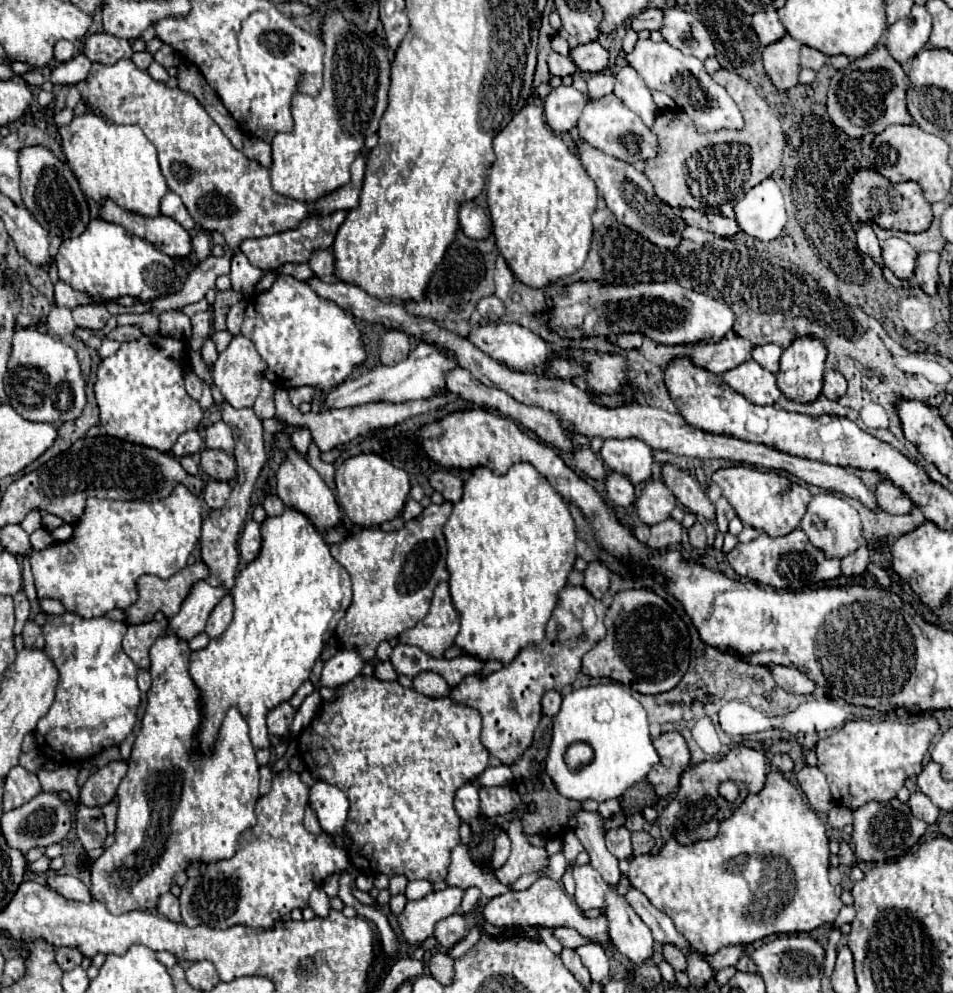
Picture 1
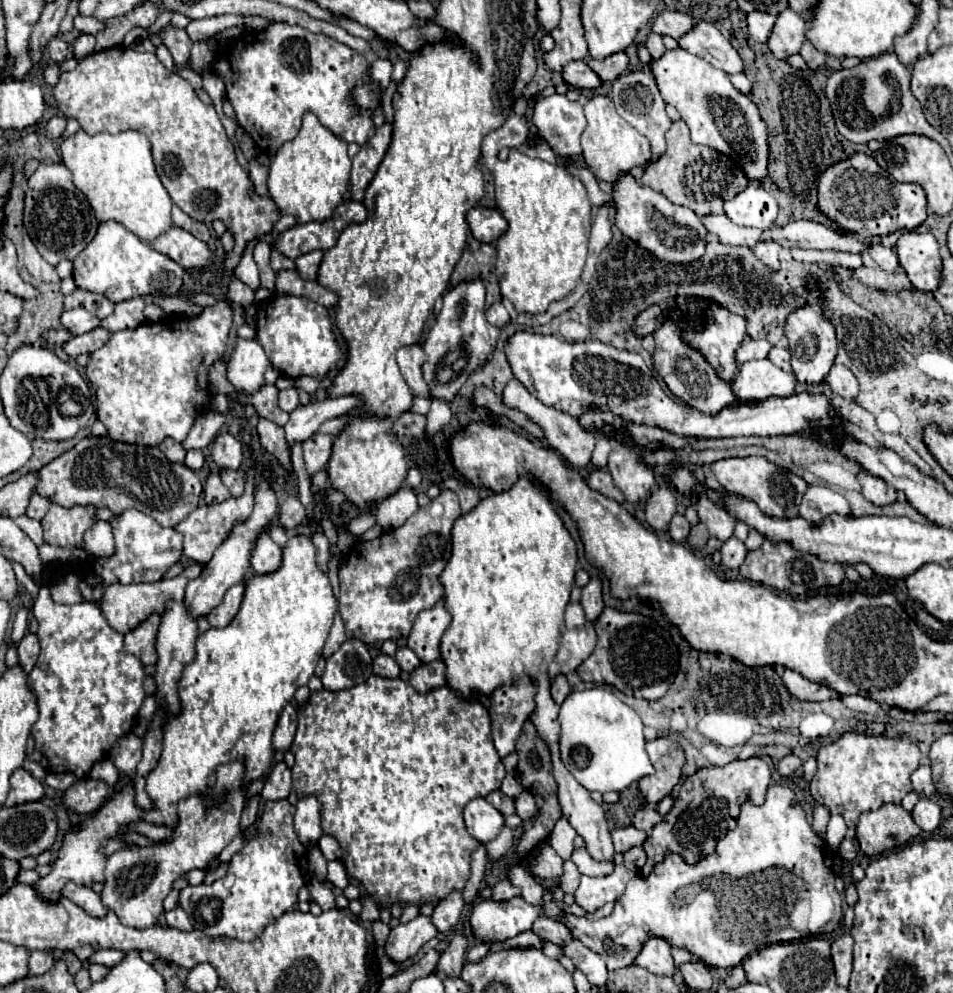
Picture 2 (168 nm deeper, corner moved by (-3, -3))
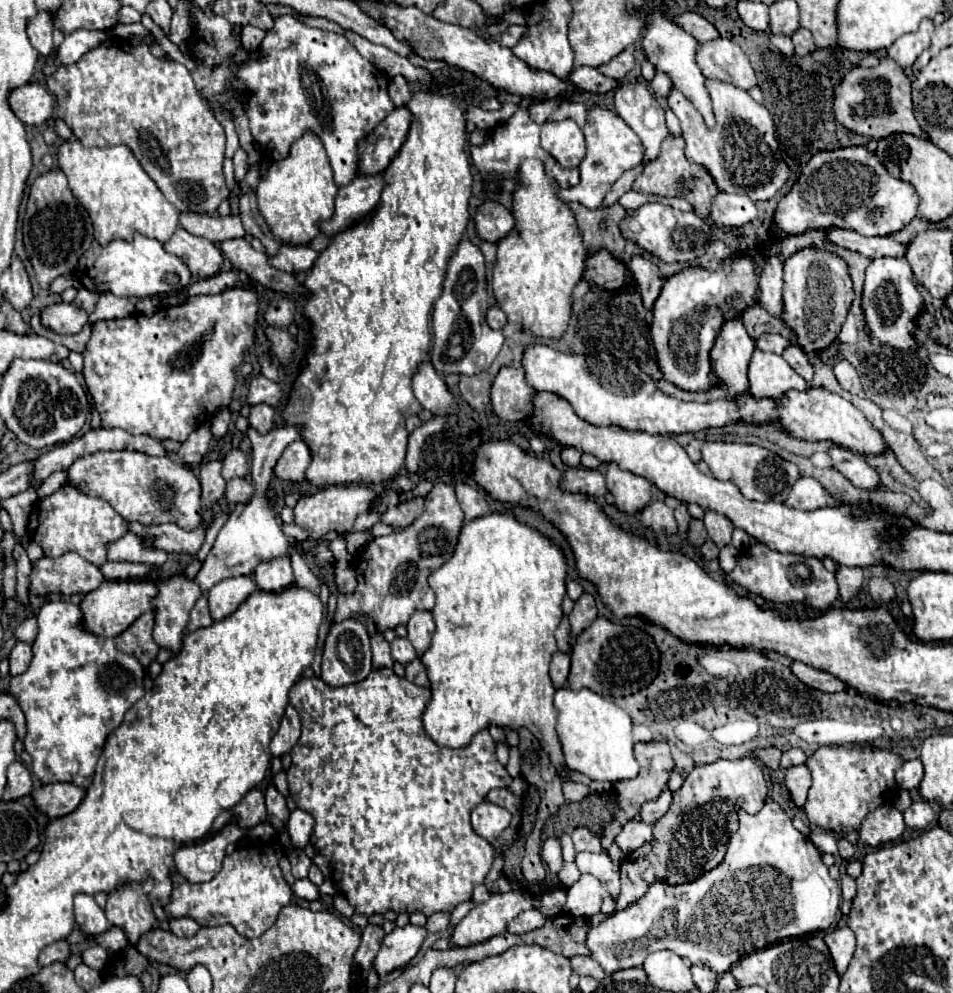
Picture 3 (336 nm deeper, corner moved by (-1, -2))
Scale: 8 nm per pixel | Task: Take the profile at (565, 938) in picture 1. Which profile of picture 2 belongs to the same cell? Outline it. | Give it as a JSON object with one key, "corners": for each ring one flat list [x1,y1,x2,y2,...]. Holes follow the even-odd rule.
{"corners":[[540,917,534,921,532,925,532,931,544,939,544,941,550,941,554,945,568,945,572,941,572,933,570,929,564,925,564,923,558,923,558,921,552,921,552,919,546,919,546,917]]}

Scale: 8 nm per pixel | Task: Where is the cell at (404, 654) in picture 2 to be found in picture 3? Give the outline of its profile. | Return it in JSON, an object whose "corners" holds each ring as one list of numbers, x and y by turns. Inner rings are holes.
{"corners":[[394,638,390,642,390,648,392,648,392,658,400,664,408,664,412,662,414,658,418,658,416,650,412,648,412,644,408,642,408,638]]}

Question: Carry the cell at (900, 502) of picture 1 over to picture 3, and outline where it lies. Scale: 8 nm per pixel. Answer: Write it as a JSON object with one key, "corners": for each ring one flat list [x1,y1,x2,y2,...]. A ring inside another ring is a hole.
{"corners":[[836,444,830,446,828,456,832,458,834,468,840,474,844,474,854,486,858,486,862,490,874,490,878,486,878,482,880,482,878,472,872,466,866,464,864,456,854,454,850,450,844,450,844,448,836,446]]}

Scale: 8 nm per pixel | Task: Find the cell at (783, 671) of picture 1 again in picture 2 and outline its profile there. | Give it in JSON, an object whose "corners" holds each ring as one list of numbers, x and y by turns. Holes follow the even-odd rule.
{"corners":[[792,669,784,671,782,683,786,685,788,693,792,697,798,697,800,701,826,701,826,699,832,699,832,695,834,695,834,691,830,691,826,685,812,683]]}

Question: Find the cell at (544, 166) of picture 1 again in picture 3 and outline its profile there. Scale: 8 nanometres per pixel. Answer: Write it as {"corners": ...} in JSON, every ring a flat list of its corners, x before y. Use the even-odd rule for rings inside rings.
{"corners":[[524,160,518,172,518,180,520,186,514,192,514,212,512,212,516,218,516,228,498,242,498,260,494,266,492,288,498,306,508,316,508,322,522,324,522,328,536,338,558,340,566,332,568,322,572,318,572,292,576,284,582,280,586,248,576,228,574,214,562,200,556,198,558,186,546,174,544,164,538,160]]}

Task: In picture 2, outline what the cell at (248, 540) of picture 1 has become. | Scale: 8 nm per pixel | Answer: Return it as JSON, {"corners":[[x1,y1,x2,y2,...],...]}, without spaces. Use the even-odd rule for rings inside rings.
{"corners":[[260,533,252,549,252,559,250,559,254,573,258,575,272,573,274,569,278,569,280,559,282,559,282,549,270,539,268,533]]}

